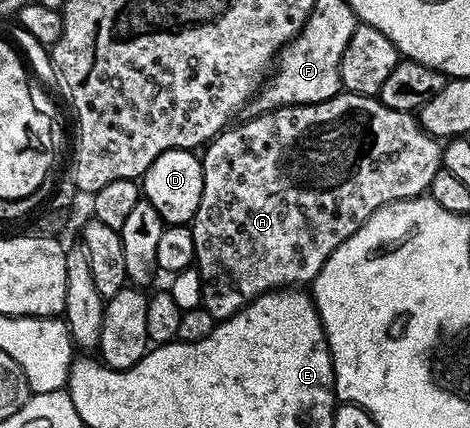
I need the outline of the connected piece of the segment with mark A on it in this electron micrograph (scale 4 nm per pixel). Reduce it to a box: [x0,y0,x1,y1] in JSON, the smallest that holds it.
[189,90,443,322]

